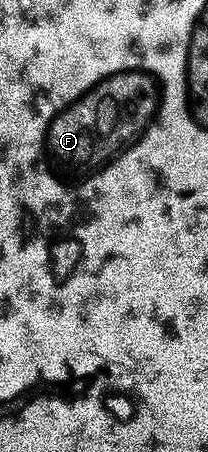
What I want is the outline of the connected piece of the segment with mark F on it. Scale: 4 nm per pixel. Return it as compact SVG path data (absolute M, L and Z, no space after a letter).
M117 65L117 69L109 69L109 73L101 73L97 81L89 81L77 97L69 97L49 121L45 121L45 133L41 133L41 149L37 149L37 165L45 169L45 177L53 177L61 189L81 189L81 185L89 185L93 177L101 177L105 169L113 169L121 157L129 157L145 137L149 137L149 129L161 121L161 109L165 109L165 93L169 93L169 85L165 85L165 77L157 73L157 69L149 69L149 65Z

